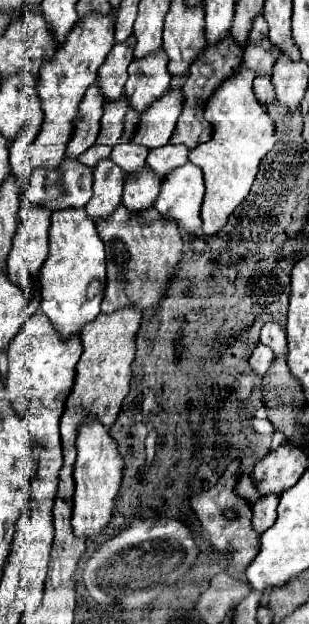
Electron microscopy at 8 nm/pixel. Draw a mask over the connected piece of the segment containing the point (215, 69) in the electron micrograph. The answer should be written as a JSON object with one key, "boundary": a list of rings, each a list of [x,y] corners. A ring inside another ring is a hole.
{"boundary":[[[231,36],[223,38],[219,44],[215,46],[207,46],[205,52],[195,60],[195,66],[189,68],[189,76],[181,88],[183,92],[183,110],[181,116],[177,120],[177,128],[173,132],[171,142],[175,144],[183,144],[189,150],[193,150],[195,146],[209,142],[211,138],[211,124],[203,118],[205,114],[205,102],[209,100],[209,96],[227,80],[235,74],[235,70],[241,66],[241,50],[235,46],[235,42],[231,40]]]}

